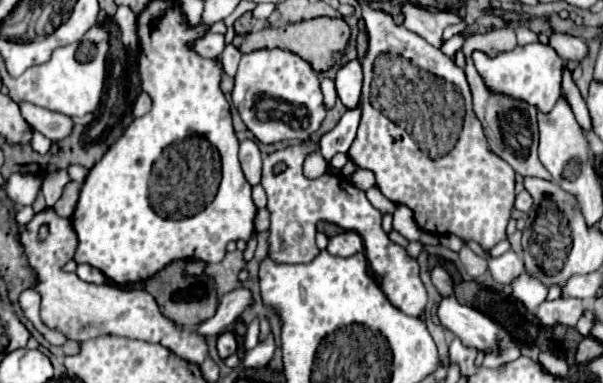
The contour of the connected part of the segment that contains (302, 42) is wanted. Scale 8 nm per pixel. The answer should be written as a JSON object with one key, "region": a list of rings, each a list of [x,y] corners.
{"region":[[[312,18],[312,20],[302,20],[296,24],[286,24],[280,28],[268,26],[262,30],[252,30],[248,34],[236,34],[232,44],[240,52],[254,52],[262,48],[284,48],[302,56],[306,62],[312,64],[316,72],[326,72],[344,58],[348,40],[350,40],[350,26],[342,18]]]}

